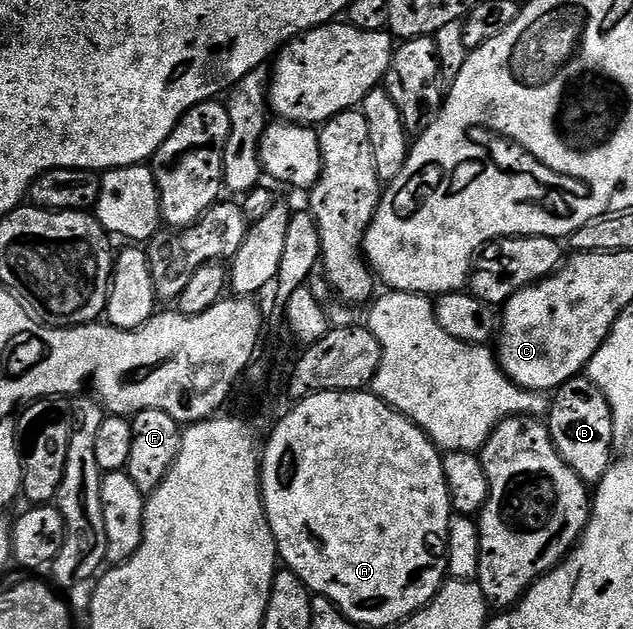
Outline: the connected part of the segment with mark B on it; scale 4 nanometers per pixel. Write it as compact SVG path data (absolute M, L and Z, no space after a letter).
M582 374L561 384L548 404L548 427L560 458L564 458L568 466L572 466L583 484L597 485L612 463L610 451L615 451L616 448L612 410L602 391Z

